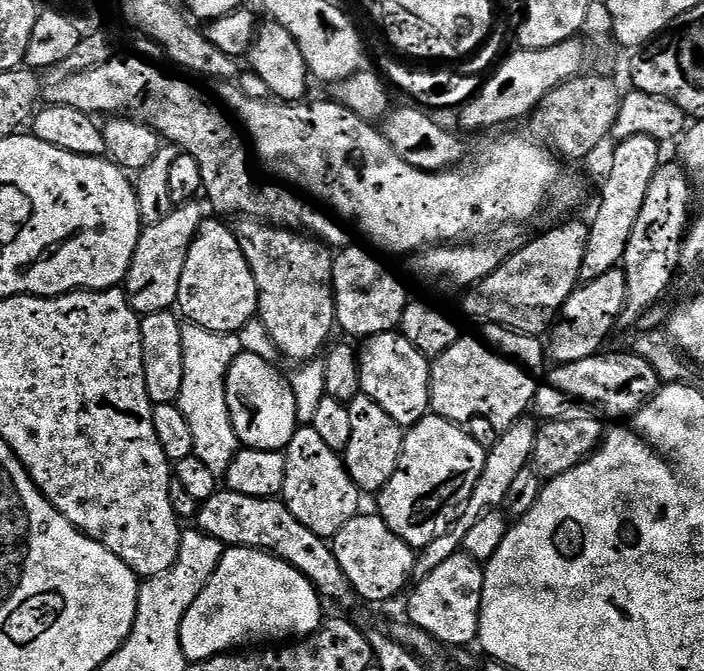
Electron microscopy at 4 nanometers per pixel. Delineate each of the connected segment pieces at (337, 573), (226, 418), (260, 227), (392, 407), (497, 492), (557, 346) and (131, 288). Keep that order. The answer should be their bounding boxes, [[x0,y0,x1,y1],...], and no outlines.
[[194,488,353,604],[179,323,242,470],[234,218,337,362],[359,331,430,430],[412,414,537,581],[550,267,626,365],[122,202,206,317]]

